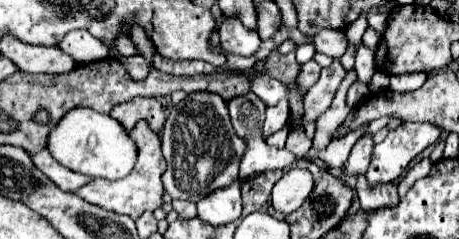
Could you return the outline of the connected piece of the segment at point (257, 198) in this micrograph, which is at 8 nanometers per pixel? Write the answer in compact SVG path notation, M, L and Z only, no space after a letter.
M262 172L256 178L242 182L242 202L244 202L244 212L242 218L248 216L250 212L262 210L272 216L278 216L278 212L270 204L270 190L276 184L276 172Z

